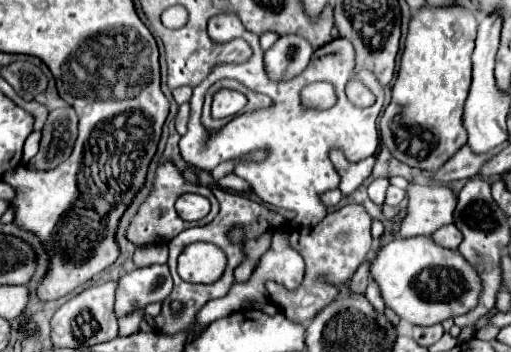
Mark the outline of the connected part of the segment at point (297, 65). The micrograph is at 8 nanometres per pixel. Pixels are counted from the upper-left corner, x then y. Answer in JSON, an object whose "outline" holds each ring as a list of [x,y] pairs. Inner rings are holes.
{"outline":[[[283,34],[265,52],[265,68],[271,78],[291,78],[303,72],[313,54],[313,46],[297,34]]]}

